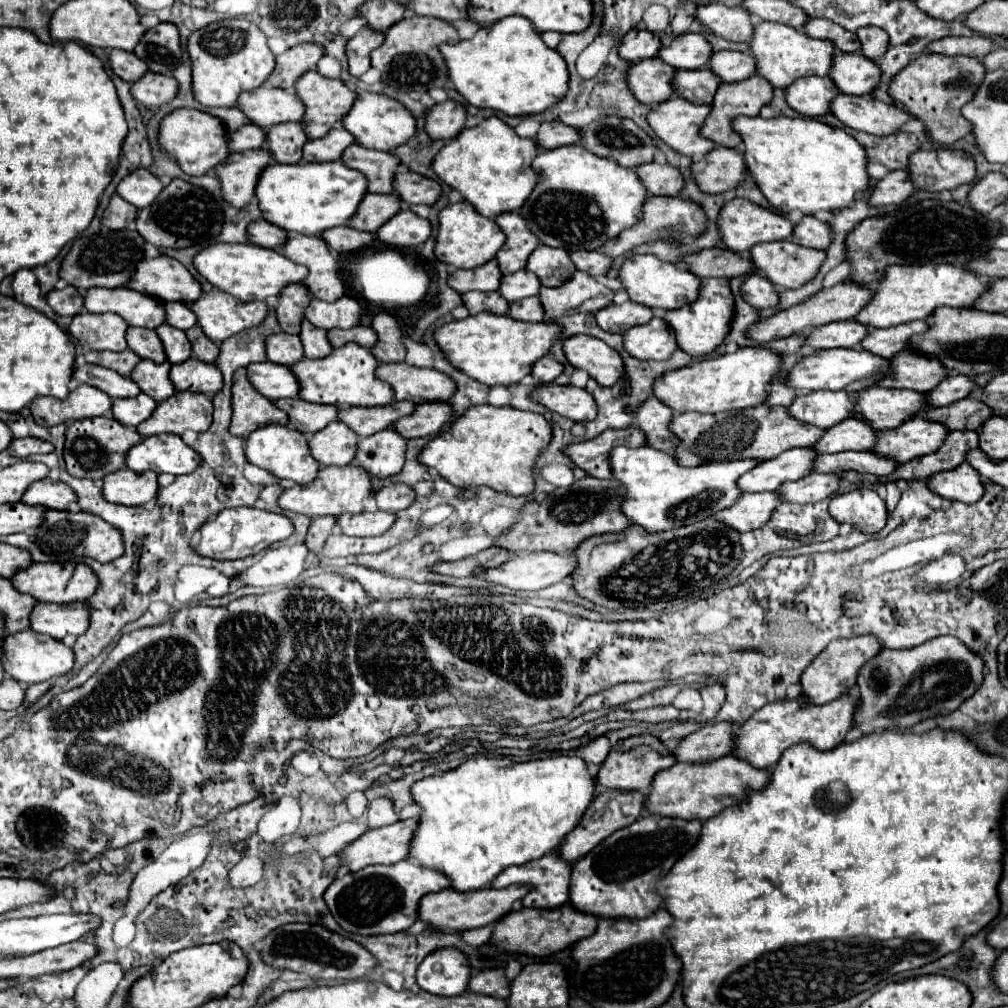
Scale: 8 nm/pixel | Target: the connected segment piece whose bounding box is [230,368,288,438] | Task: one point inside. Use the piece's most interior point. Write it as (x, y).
(251, 410)

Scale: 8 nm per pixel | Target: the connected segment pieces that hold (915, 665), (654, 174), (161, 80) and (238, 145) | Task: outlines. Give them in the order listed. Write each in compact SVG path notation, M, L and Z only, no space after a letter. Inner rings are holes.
M940 636L908 650L880 650L858 672L860 704L854 712L854 728L872 734L896 726L910 728L920 720L950 714L974 694L982 682L982 670L984 662L954 636Z
M642 164L638 168L638 176L646 190L654 196L678 196L684 188L682 172L668 164Z
M148 72L138 82L132 84L130 92L144 106L160 108L160 106L172 102L174 96L178 94L178 80L174 76Z
M246 124L228 136L228 146L232 152L256 150L262 148L264 142L266 142L266 132L260 130L260 126L252 126L252 124Z

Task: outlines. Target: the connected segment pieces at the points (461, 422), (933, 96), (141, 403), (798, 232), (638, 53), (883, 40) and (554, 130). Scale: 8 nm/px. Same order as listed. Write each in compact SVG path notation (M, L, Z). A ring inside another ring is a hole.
M482 404L468 408L450 430L440 432L426 444L420 452L420 462L434 468L458 488L484 484L512 496L528 496L536 488L532 466L540 450L548 446L548 438L552 438L552 424L542 414L524 412L512 406L496 408L492 404Z
M928 52L910 62L900 74L896 74L890 84L890 96L894 102L902 102L912 116L926 124L934 142L948 146L972 134L972 124L960 114L960 108L972 100L972 94L978 90L980 80L984 78L984 72L986 66L980 58Z
M140 394L138 398L112 400L112 414L124 426L138 426L140 422L148 420L154 410L156 410L156 402L146 394Z
M804 216L800 224L796 224L792 240L808 248L826 250L832 242L832 226L828 226L828 222L822 222L814 216Z
M630 30L624 36L618 54L628 62L638 62L644 58L656 58L660 48L662 48L662 40L656 34L648 30Z
M866 26L866 28L860 28L856 32L856 36L862 44L862 54L866 58L878 60L878 58L884 56L884 50L888 48L888 34L884 34L880 28Z
M552 120L552 122L544 122L540 126L540 132L536 136L536 142L542 148L556 148L556 146L564 146L564 144L580 144L580 130L574 126L568 126L560 120Z

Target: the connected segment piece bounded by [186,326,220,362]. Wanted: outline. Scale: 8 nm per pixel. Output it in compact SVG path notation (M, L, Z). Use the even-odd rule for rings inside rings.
M192 326L186 334L192 342L192 352L198 360L202 360L202 362L214 362L216 360L216 354L220 354L220 348L206 334L202 334L200 326Z

